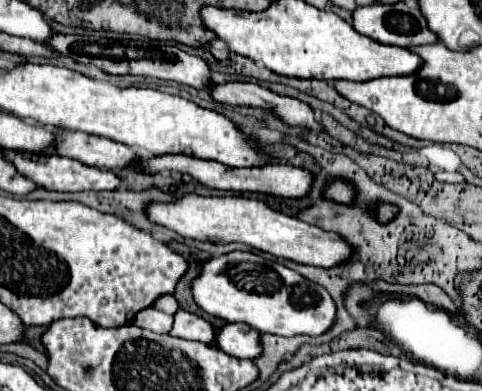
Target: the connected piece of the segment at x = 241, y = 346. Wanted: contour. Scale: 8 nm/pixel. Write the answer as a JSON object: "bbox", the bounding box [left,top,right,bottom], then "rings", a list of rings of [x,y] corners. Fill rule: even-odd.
{"bbox":[216,324,262,360],"rings":[[[226,324],[216,330],[216,346],[230,356],[256,360],[262,354],[262,334],[246,324]]]}

